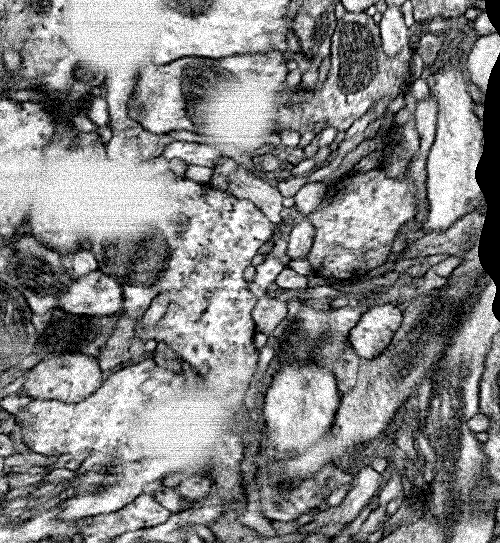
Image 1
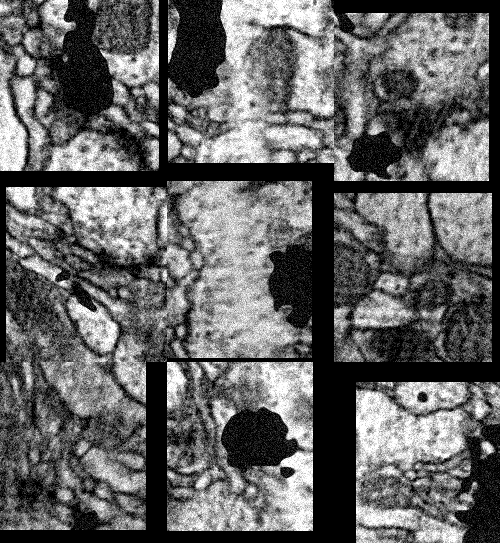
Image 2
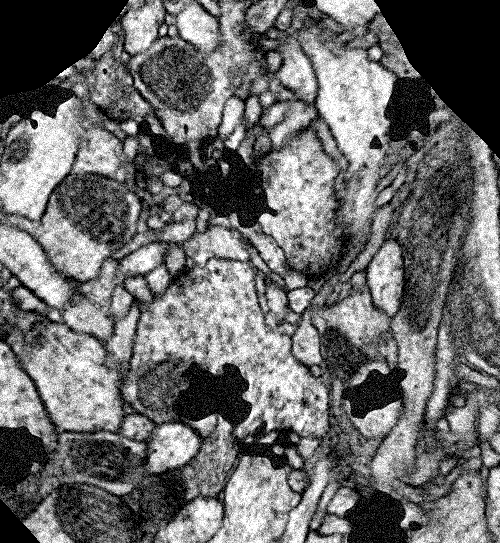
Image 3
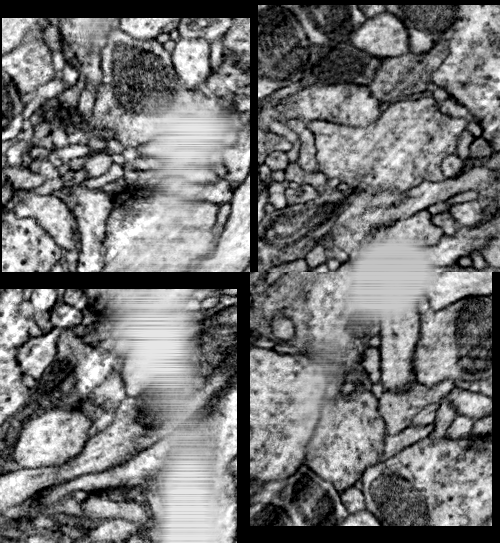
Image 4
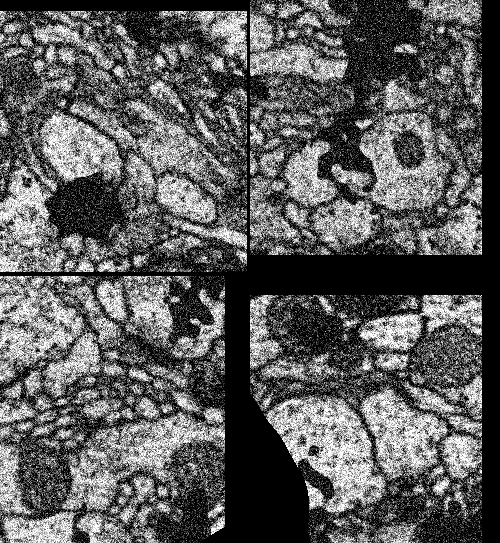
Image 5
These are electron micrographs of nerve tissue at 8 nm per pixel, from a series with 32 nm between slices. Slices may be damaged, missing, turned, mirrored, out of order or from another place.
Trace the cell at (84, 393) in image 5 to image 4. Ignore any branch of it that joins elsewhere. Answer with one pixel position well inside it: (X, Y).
(41, 167)

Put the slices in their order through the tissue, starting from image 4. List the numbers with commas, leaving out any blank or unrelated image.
4, 3, 1, 2, 5

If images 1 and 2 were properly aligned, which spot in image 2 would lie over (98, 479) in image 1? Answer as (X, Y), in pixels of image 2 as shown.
(385, 493)

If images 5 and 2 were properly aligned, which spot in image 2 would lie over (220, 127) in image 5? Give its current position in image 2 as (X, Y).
(13, 367)

